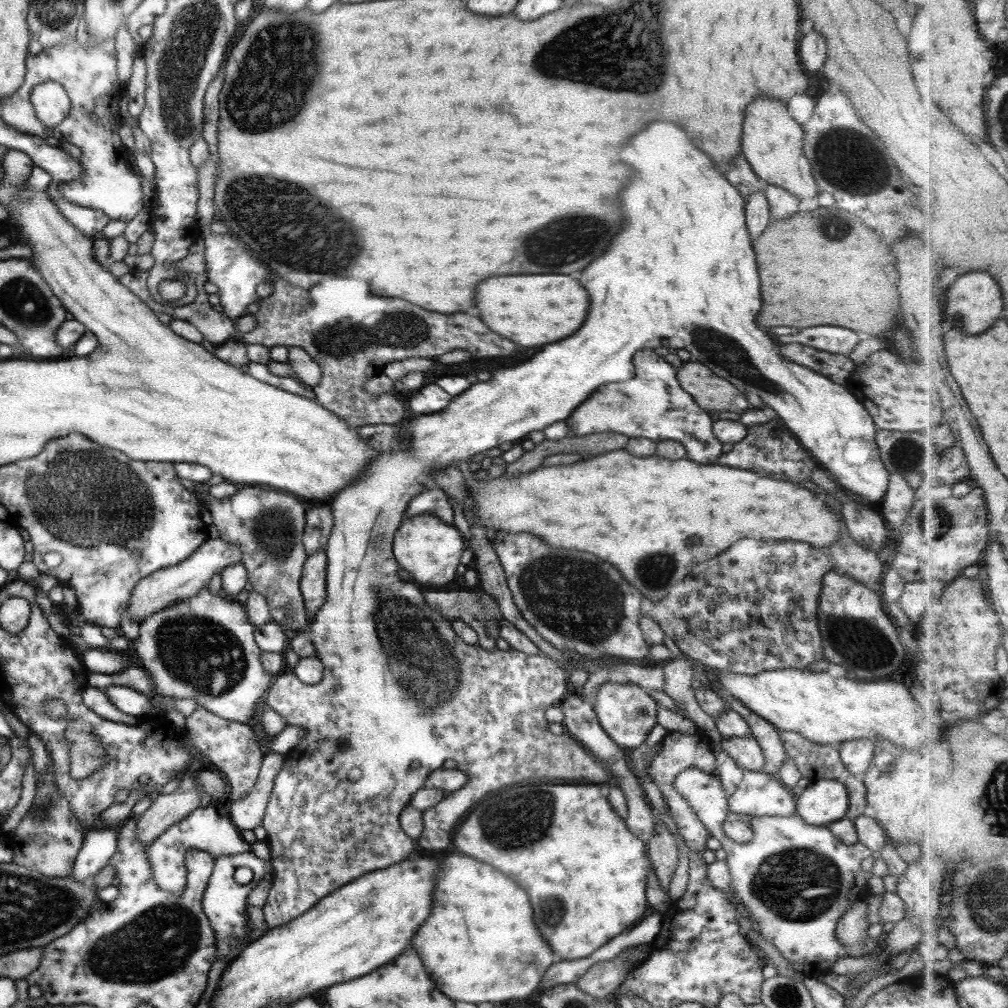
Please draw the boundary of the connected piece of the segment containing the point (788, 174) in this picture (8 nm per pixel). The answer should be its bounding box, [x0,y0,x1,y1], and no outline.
[741,98,819,200]

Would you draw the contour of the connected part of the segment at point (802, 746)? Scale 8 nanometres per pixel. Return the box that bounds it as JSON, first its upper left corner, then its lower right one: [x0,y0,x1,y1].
[779,731,845,782]

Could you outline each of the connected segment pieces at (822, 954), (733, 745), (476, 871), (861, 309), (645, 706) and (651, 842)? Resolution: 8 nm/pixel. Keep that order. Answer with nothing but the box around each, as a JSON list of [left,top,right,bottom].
[[672,768,871,979],[721,736,765,771],[411,856,556,1005],[753,206,900,336],[590,681,656,748],[645,816,679,893]]

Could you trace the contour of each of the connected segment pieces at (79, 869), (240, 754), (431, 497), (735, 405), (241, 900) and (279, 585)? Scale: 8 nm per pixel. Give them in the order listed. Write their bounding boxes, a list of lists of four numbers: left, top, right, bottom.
[[70,825,117,883],[182,705,263,804],[404,487,453,525],[675,361,751,415],[202,852,266,968],[185,482,310,631]]

